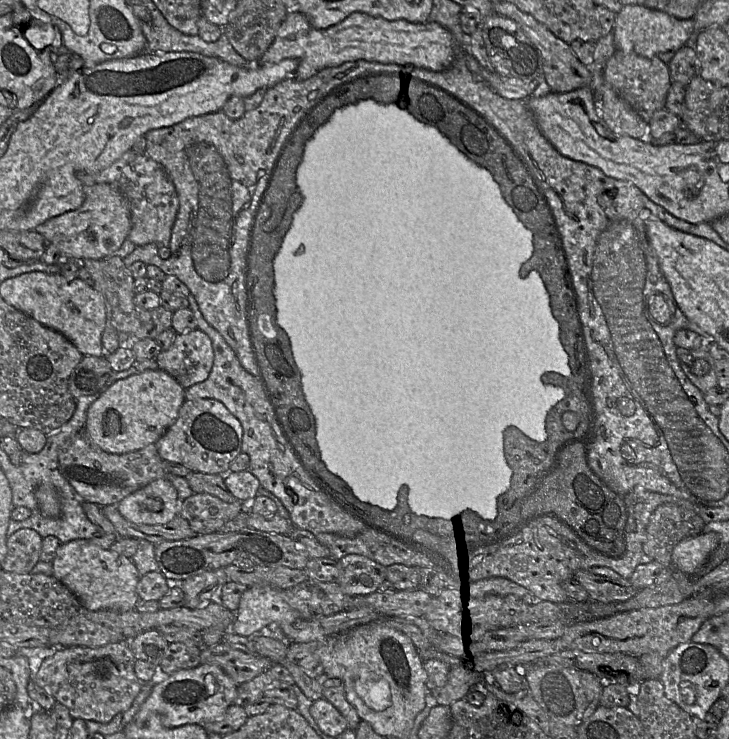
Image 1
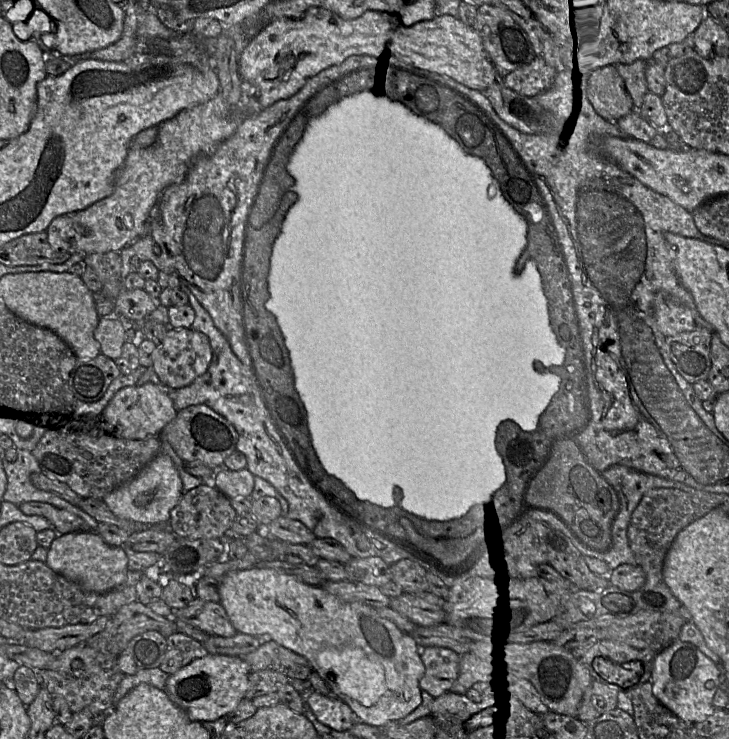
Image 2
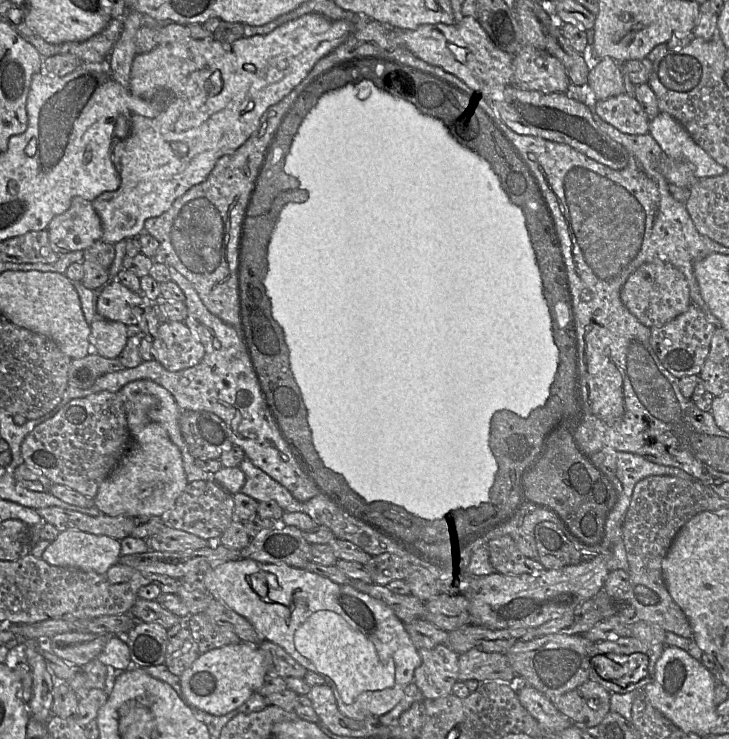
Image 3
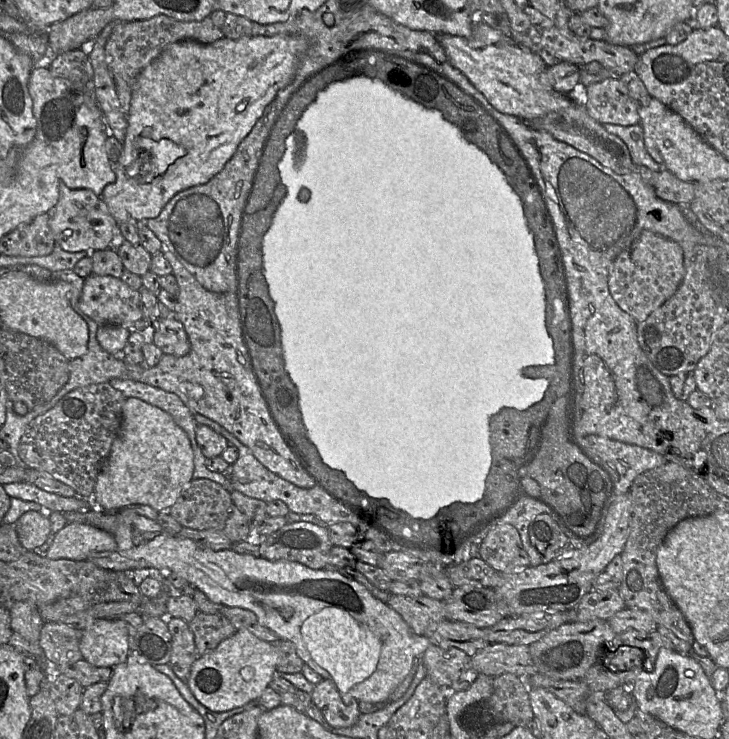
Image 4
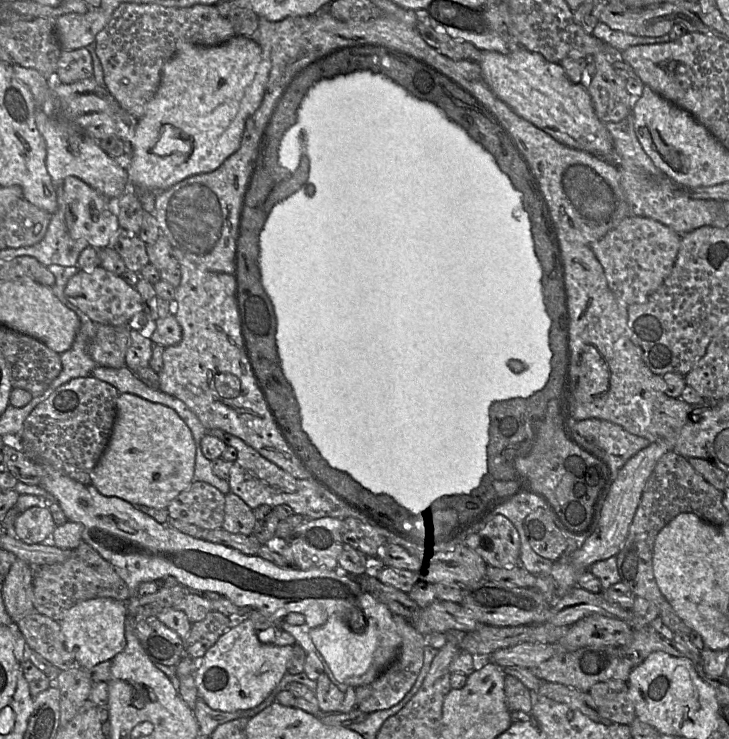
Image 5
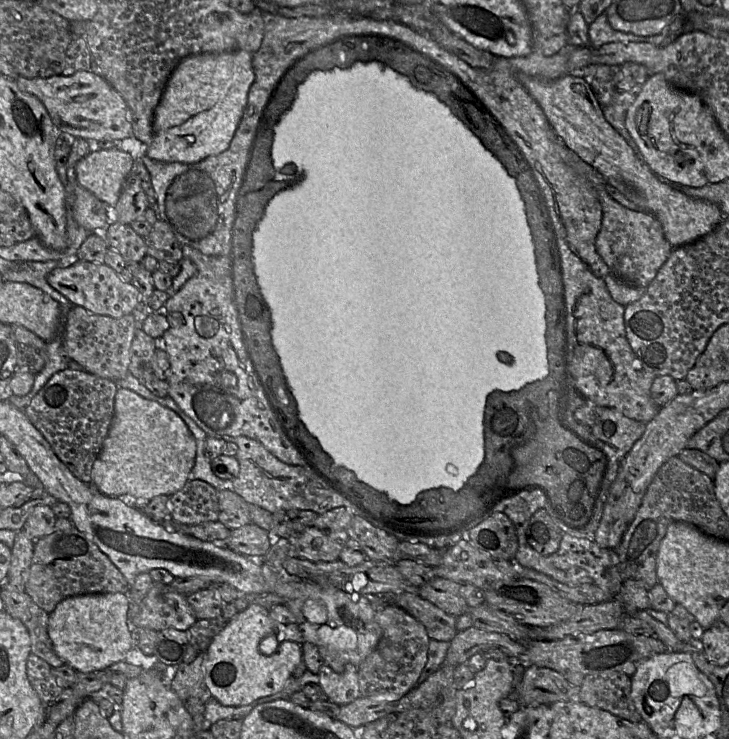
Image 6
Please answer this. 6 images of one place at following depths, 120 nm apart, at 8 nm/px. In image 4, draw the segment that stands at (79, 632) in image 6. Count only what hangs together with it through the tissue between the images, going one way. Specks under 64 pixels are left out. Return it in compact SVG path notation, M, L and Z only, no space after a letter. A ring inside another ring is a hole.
M119 618L95 621L82 631L80 651L96 667L113 668L125 662L130 652L126 622Z

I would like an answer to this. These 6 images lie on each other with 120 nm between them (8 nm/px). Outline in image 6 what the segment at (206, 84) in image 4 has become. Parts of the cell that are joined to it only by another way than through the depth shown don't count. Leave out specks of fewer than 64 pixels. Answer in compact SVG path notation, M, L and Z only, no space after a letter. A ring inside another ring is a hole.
M233 50L183 58L171 73L155 109L153 138L146 155L165 163L196 163L225 151L242 118L255 80L252 54Z

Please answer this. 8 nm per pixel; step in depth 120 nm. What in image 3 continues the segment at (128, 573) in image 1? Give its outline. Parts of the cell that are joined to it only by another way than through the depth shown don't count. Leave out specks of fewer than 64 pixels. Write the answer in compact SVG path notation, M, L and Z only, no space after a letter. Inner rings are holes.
M69 529L59 533L42 558L53 566L101 574L117 564L120 556L120 540Z

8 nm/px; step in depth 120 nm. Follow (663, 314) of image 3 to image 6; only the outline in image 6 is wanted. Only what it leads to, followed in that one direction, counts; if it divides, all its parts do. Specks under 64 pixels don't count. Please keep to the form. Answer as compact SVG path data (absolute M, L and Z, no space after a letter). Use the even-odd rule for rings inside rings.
M603 179L603 183L597 186L603 217L596 236L596 250L611 273L625 282L647 288L668 259L673 247L666 240L656 217L646 211L634 211L620 205L608 195L605 185Z

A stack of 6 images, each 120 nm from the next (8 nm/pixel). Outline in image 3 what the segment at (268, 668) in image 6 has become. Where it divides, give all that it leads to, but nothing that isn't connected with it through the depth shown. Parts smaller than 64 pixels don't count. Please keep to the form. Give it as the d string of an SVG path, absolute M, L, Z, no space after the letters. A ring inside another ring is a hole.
M239 642L200 654L180 676L183 694L190 707L223 716L258 692L267 675L266 659L258 644Z

